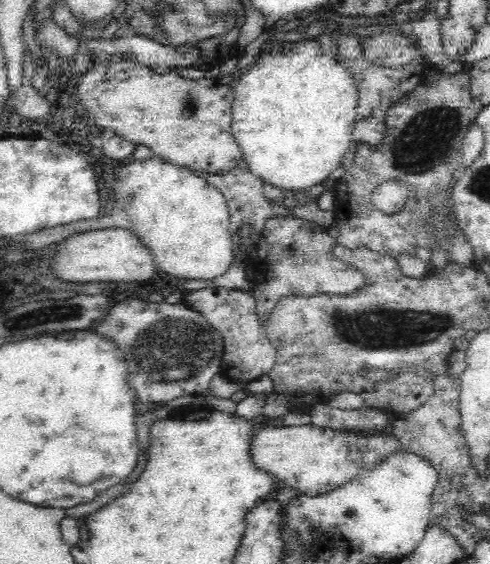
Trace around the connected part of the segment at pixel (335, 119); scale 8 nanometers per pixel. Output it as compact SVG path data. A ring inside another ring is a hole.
M295 42L289 46L289 52L287 54L265 54L263 58L259 57L257 62L255 61L253 66L249 66L242 74L235 77L231 82L233 87L234 100L232 104L232 124L231 133L241 148L241 155L243 155L243 162L246 165L247 171L250 172L256 178L262 180L265 184L271 184L279 190L290 193L291 190L305 190L310 186L317 186L323 183L325 178L328 178L332 172L339 168L343 161L343 156L347 154L350 148L353 146L352 136L355 129L358 106L358 90L354 83L354 79L351 73L343 68L335 59L333 54L323 54L319 44L317 42Z

